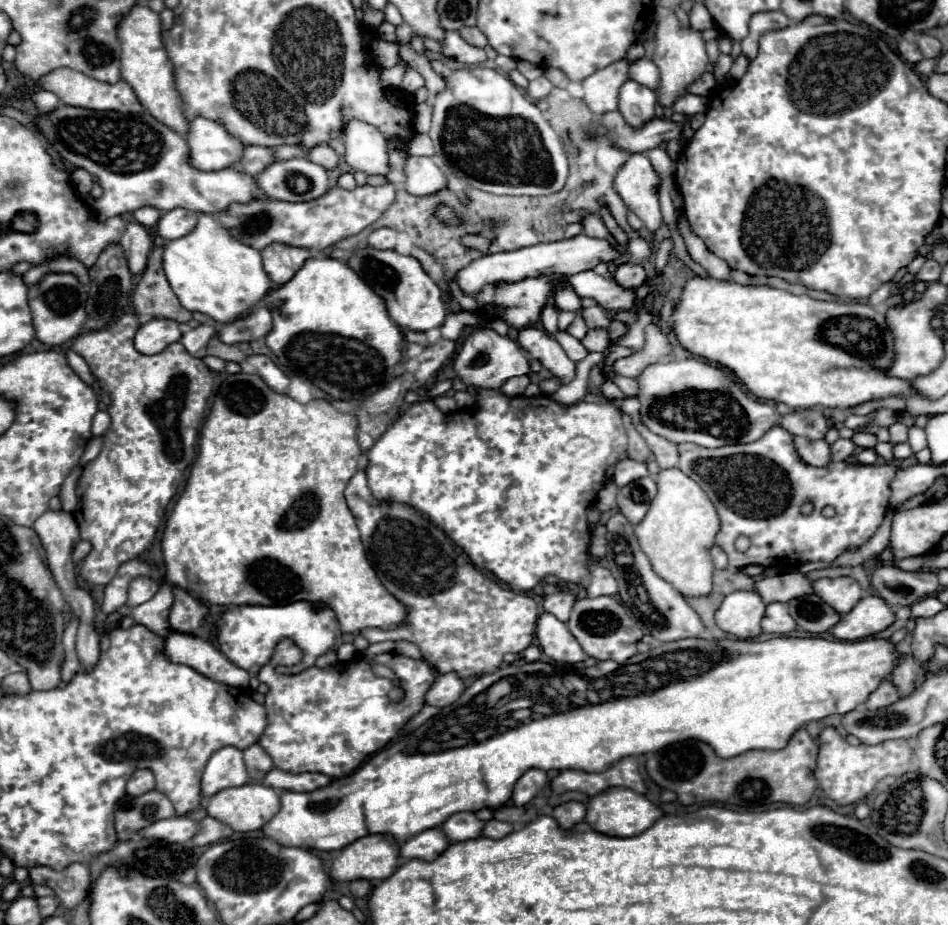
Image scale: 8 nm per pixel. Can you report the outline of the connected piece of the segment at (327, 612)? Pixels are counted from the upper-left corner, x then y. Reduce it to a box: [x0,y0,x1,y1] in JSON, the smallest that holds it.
[214,600,338,676]

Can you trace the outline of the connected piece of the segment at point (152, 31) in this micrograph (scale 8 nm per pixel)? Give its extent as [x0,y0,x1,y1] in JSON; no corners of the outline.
[116,4,190,134]

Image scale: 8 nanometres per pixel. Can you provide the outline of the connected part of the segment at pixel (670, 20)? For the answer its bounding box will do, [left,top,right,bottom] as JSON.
[654,8,708,108]

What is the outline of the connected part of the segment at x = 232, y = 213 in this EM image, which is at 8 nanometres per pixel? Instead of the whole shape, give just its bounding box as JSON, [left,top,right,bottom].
[218,184,396,252]

